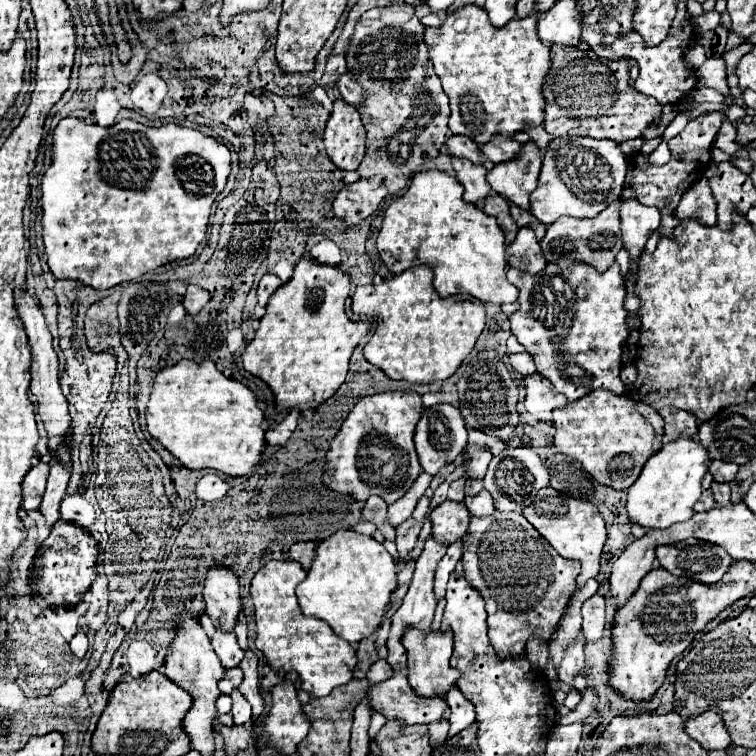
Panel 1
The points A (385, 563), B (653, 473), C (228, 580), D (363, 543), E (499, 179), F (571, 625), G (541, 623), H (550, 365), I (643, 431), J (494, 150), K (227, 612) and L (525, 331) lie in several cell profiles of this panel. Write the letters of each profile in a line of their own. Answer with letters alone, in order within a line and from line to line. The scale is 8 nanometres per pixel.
A D
B
C K
E
F
G
H L
I
J

